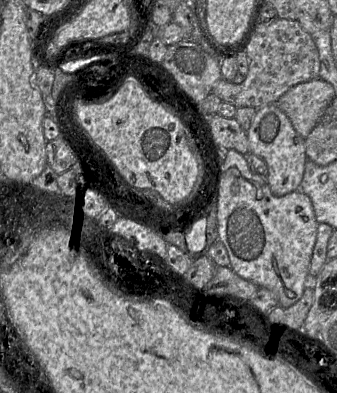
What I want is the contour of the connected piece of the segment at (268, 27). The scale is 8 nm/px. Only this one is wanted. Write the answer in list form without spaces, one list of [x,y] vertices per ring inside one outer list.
[[[276,17],[260,23],[246,47],[249,71],[240,84],[219,80],[212,93],[223,102],[241,107],[262,108],[276,101],[291,87],[313,79],[319,79],[320,60],[313,36],[306,32],[297,20]]]

